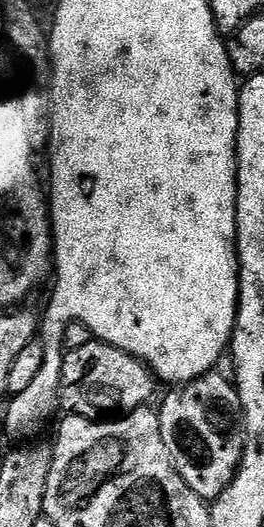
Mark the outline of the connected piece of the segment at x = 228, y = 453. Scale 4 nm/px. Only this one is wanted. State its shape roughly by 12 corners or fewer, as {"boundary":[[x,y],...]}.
{"boundary":[[212,371],[157,409],[175,469],[208,503],[248,442],[238,388]]}

